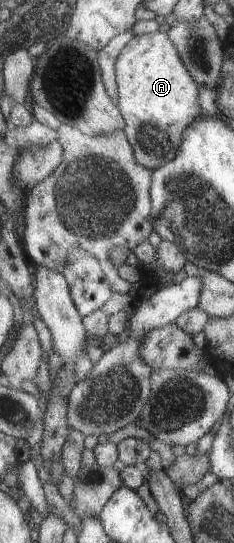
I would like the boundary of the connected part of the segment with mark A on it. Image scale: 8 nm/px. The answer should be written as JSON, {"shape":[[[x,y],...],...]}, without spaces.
{"shape":[[[155,31],[143,35],[129,36],[129,46],[121,52],[117,62],[118,83],[120,86],[121,110],[127,119],[127,134],[136,150],[137,160],[155,171],[173,162],[183,146],[185,132],[189,126],[205,113],[201,106],[200,86],[193,73],[185,66],[177,43],[173,42],[167,31]]]}

